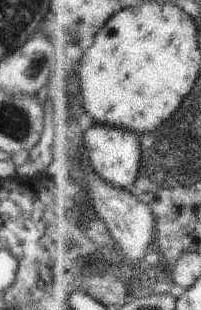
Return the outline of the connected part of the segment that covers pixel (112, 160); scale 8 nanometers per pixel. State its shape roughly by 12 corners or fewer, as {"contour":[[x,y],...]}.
{"contour":[[93,123],[85,141],[95,170],[133,188],[141,174],[142,136]]}

